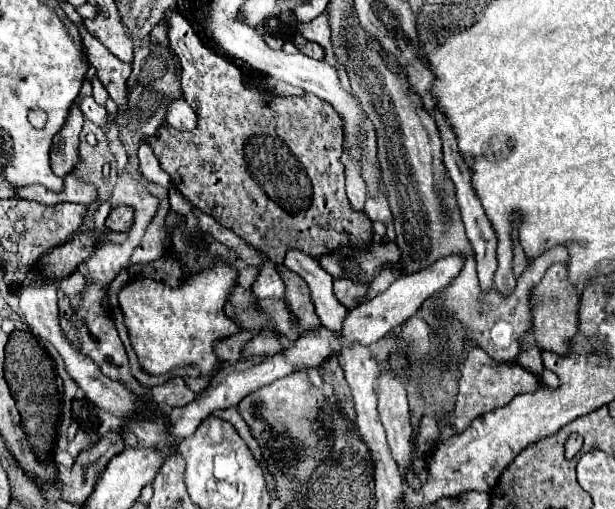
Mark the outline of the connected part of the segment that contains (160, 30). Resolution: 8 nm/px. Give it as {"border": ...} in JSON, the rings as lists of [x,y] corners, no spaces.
{"border":[[[162,18],[150,32],[150,42],[152,44],[164,44],[164,46],[170,46],[168,42],[168,36],[166,36],[166,18]]]}

